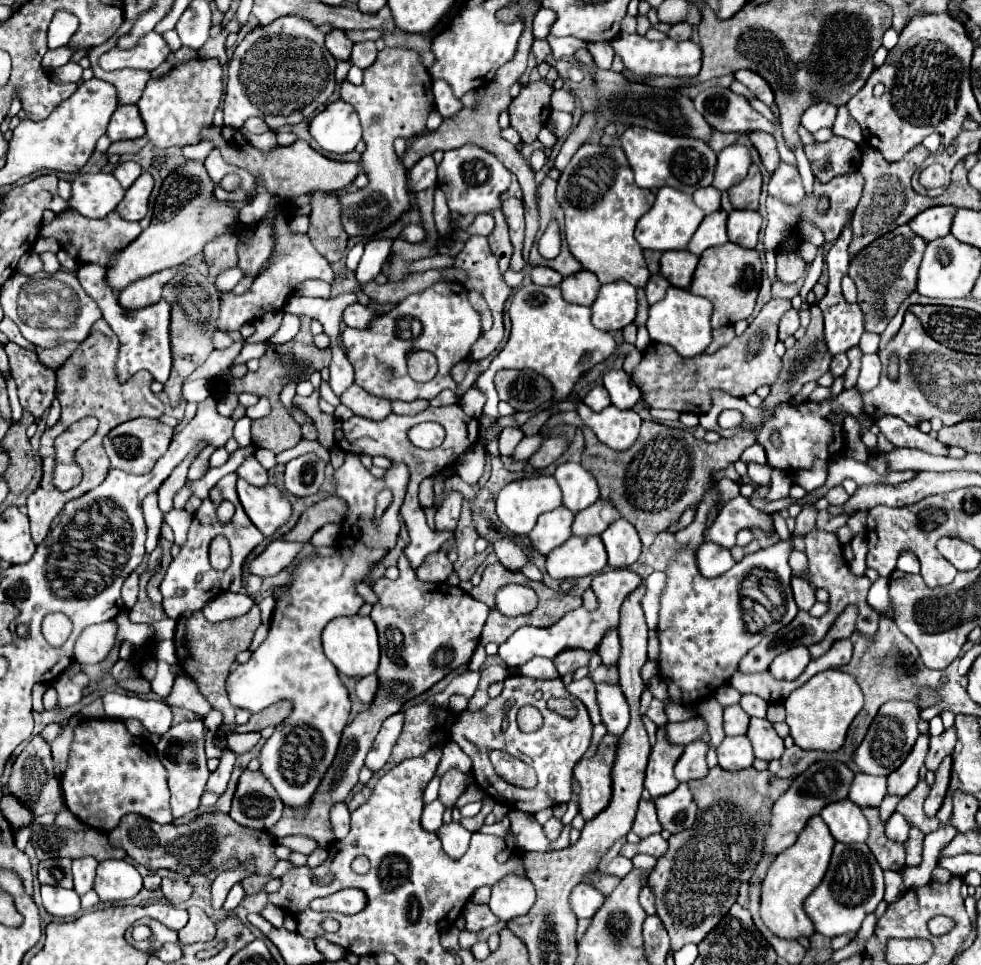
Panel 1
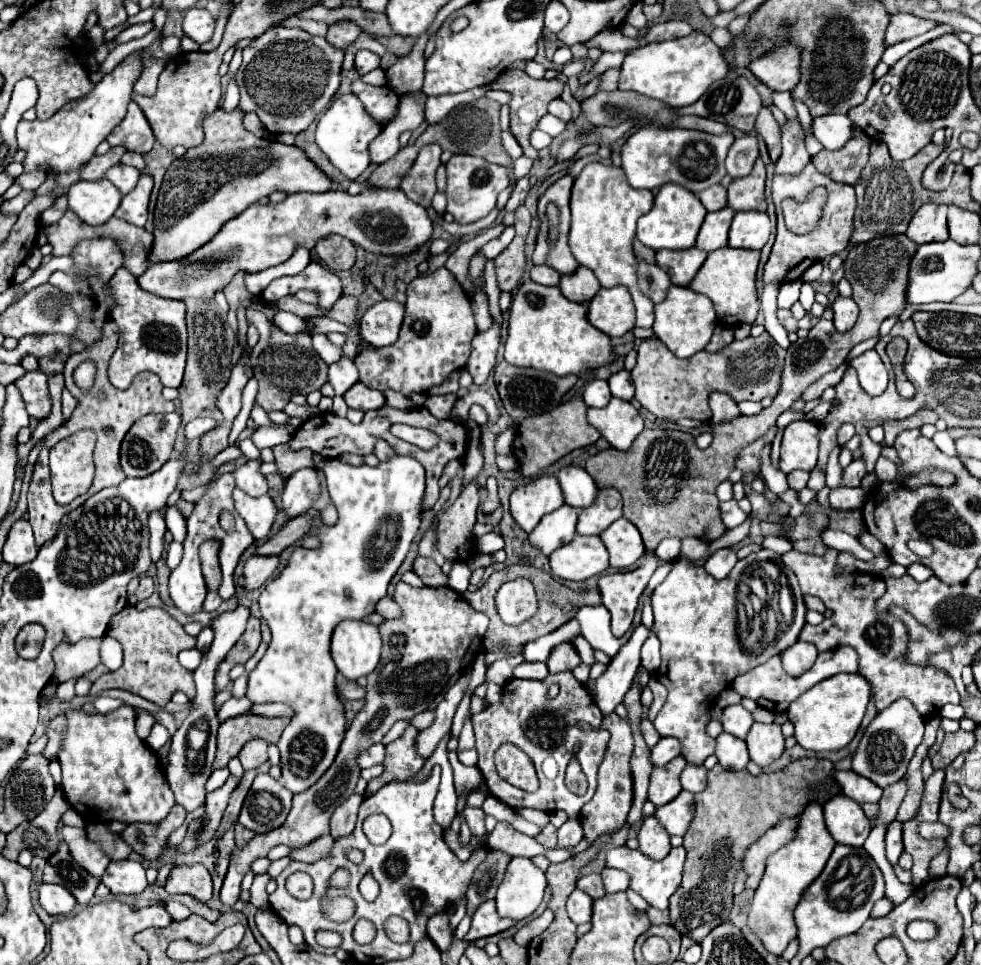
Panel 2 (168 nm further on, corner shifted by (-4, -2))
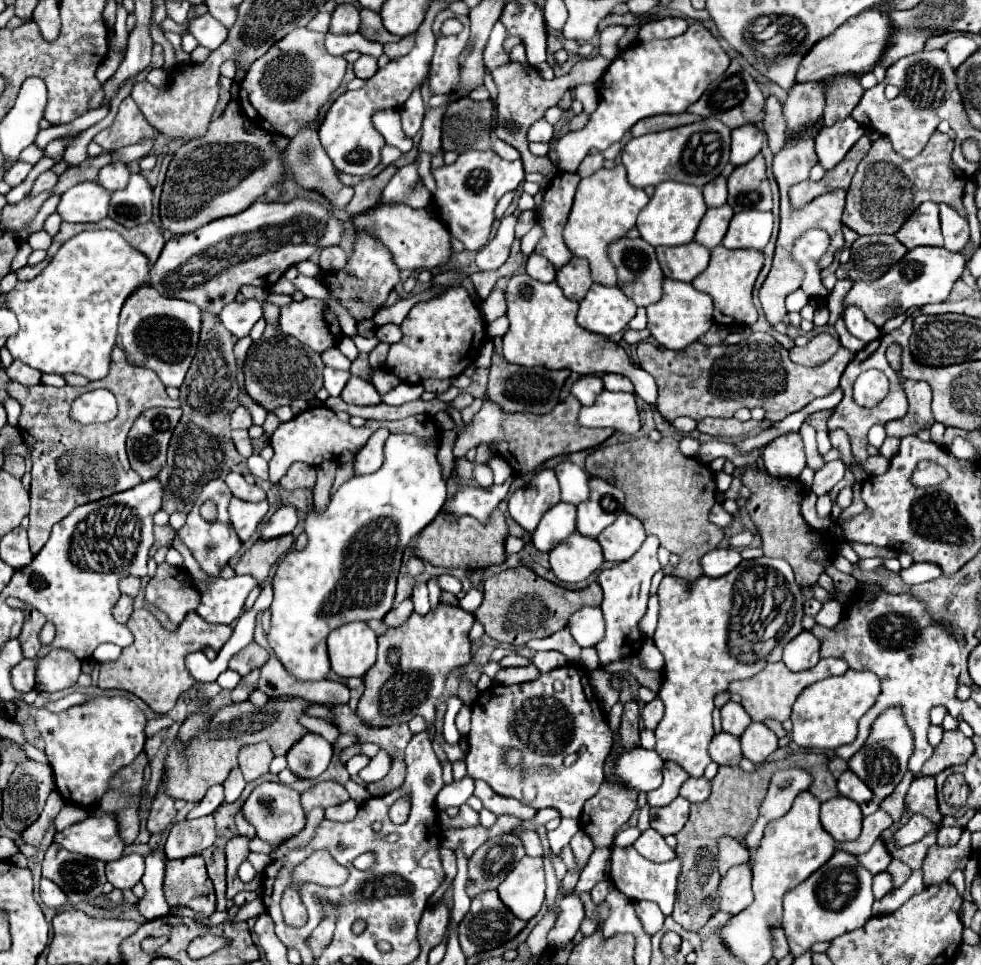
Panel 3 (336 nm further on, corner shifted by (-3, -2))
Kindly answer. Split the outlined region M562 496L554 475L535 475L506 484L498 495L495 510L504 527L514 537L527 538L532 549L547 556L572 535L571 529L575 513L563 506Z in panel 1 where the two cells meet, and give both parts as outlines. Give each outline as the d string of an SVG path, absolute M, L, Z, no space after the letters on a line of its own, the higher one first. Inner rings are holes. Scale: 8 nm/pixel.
M535 475L506 484L498 495L495 510L504 527L514 537L523 536L523 539L526 539L527 534L531 533L531 530L536 526L537 518L541 514L548 513L550 510L555 510L563 506L562 496L560 486L556 483L554 475Z
M566 506L541 514L537 518L536 526L527 534L527 542L531 543L532 549L547 556L570 538L574 517L575 513Z

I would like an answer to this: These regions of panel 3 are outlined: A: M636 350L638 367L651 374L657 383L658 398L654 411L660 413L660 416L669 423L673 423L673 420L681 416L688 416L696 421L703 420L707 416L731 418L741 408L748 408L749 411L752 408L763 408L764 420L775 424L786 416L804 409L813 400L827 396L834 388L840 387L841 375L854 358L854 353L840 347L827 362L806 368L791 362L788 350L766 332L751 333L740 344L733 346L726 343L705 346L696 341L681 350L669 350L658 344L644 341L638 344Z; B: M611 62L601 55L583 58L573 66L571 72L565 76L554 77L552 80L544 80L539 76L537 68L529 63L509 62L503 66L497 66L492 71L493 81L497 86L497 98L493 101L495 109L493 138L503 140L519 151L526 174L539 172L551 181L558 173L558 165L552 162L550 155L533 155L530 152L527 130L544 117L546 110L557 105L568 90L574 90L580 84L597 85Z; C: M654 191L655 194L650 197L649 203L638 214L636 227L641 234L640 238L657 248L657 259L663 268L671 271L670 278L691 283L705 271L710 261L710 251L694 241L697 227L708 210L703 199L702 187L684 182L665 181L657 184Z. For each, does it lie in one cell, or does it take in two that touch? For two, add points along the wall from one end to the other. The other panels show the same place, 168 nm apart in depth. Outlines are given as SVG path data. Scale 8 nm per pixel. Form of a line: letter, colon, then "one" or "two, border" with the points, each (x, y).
A: one
B: one
C: two, border (693, 241), (691, 240), (681, 245), (660, 246), (657, 248)

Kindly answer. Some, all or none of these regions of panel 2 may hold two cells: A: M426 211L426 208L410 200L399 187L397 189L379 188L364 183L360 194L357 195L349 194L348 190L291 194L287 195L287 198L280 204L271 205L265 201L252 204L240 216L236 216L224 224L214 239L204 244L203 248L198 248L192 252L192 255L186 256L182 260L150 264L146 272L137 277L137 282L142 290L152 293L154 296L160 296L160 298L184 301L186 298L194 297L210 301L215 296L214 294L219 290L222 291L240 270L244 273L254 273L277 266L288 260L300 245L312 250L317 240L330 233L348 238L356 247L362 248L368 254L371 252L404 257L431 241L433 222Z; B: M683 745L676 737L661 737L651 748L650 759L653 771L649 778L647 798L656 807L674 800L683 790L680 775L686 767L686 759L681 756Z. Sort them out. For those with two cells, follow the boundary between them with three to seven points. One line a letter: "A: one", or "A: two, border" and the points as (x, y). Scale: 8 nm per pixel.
A: one
B: two, border (680, 755), (676, 755), (663, 765), (653, 766)

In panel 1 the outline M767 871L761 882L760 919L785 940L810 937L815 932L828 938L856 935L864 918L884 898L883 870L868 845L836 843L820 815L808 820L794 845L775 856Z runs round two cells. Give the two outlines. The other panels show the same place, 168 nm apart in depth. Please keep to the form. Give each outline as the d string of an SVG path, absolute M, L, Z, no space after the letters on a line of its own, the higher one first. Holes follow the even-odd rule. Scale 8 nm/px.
M820 815L812 816L794 845L780 852L770 864L761 882L759 914L762 923L777 937L797 940L815 933L810 918L804 913L803 903L823 880L835 844L836 840Z
M837 842L823 880L804 900L804 913L810 918L815 932L824 937L856 935L864 918L883 900L884 886L882 867L866 843L844 845Z

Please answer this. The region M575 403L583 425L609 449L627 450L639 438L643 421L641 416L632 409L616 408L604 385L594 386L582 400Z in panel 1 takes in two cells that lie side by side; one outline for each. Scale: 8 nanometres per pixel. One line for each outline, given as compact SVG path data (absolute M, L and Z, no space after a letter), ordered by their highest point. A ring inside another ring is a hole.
M604 385L594 386L587 394L585 394L582 402L586 404L594 412L604 410L606 406L611 404L611 398Z
M582 400L575 401L576 412L598 440L611 450L624 451L639 438L642 418L634 410L620 410L612 403L594 412Z

